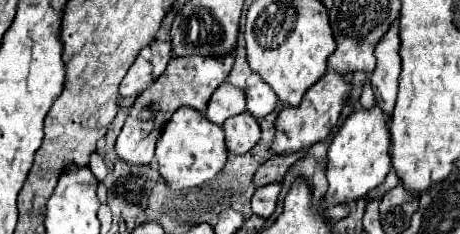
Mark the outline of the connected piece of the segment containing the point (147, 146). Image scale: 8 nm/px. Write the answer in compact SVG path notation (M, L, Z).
M233 55L231 57L221 57L221 59L213 59L213 57L173 57L165 69L165 73L155 81L155 85L151 85L151 89L145 89L117 141L115 141L115 151L117 155L127 163L127 165L151 165L153 163L153 153L155 153L155 141L157 137L161 135L161 129L165 127L167 119L171 119L171 115L187 105L187 107L193 107L197 111L205 111L213 91L227 79L229 71L233 67Z

